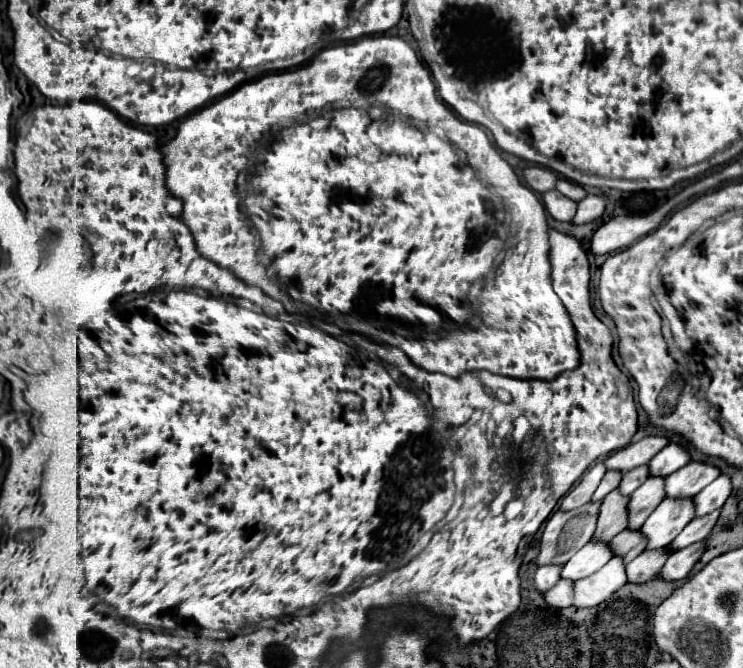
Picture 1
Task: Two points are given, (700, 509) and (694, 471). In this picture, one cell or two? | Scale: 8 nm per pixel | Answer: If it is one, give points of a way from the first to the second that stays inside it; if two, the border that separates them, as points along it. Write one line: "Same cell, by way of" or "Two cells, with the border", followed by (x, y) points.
Two cells, with the border (693, 499), (703, 488), (714, 482), (720, 476), (720, 473)

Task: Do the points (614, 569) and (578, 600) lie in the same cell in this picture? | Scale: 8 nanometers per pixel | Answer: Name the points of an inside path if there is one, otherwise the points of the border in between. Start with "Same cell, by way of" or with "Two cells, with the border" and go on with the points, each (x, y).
Same cell, by way of (594, 589)

